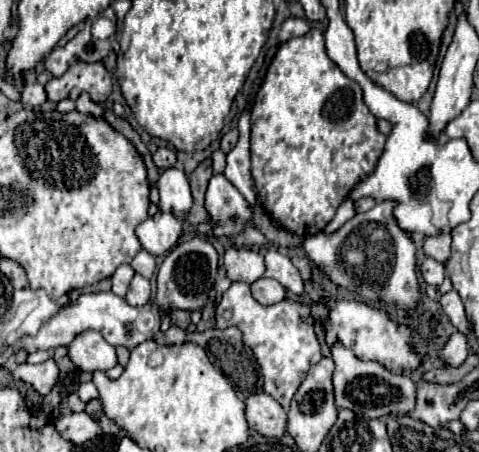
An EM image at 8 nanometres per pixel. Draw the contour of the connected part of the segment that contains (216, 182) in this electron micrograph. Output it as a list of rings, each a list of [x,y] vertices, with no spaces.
[[[214,174],[206,192],[206,210],[216,222],[216,236],[234,236],[242,232],[248,222],[252,222],[252,212],[244,196],[236,186],[224,178],[224,174]]]

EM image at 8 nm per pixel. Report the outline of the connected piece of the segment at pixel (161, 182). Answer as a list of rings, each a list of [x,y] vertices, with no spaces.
[[[168,168],[158,178],[158,190],[160,190],[160,202],[158,208],[162,212],[170,212],[176,216],[184,216],[192,206],[192,194],[188,180],[182,170]]]

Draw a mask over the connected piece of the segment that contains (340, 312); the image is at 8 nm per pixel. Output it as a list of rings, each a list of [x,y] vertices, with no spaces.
[[[340,300],[330,308],[330,316],[326,322],[326,342],[332,346],[340,340],[344,346],[354,350],[360,360],[374,360],[388,370],[400,372],[406,368],[416,368],[420,364],[420,356],[410,348],[410,328],[394,324],[386,312],[372,308],[364,302],[356,300]]]

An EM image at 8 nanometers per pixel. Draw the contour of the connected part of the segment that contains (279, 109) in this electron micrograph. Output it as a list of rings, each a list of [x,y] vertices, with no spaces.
[[[312,28],[308,34],[284,42],[268,66],[266,78],[252,106],[250,158],[252,180],[262,208],[270,220],[296,236],[312,236],[324,230],[338,206],[348,198],[356,182],[368,178],[384,152],[386,136],[378,132],[376,118],[362,100],[362,88],[350,80],[326,54],[324,34]]]

